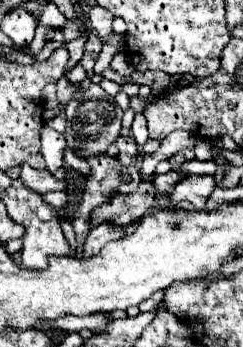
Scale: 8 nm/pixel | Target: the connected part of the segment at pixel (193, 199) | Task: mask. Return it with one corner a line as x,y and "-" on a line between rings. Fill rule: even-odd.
188,176
182,182
176,184
176,188
168,194
168,200
172,204
178,202
190,202
190,204
204,204
208,202
212,190
214,190
214,176

